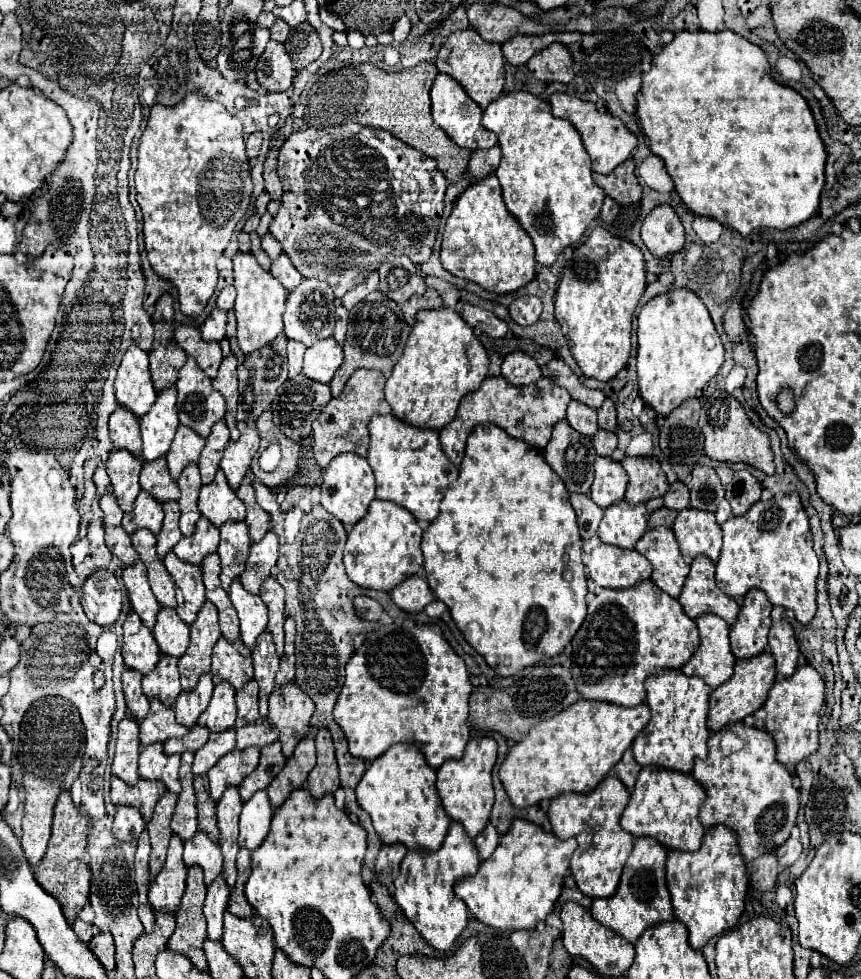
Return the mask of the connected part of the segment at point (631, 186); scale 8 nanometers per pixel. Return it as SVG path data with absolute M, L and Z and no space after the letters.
M628 159L624 163L620 163L612 173L608 175L598 175L594 173L594 183L598 187L604 189L604 193L608 197L612 197L618 205L626 207L626 205L634 205L640 201L642 197L642 187L634 175L634 161Z

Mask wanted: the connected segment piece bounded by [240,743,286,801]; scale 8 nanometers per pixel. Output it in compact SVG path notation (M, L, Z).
M272 743L268 747L264 747L258 769L252 775L248 775L240 785L240 799L248 801L256 791L266 789L268 783L282 771L284 763L286 763L286 759L282 755L280 743Z

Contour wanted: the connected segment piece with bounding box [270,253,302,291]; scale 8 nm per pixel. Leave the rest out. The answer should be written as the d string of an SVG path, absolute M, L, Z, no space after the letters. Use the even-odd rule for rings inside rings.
M282 255L272 263L270 273L284 285L286 291L294 291L298 287L298 283L302 281L302 275L296 271L296 267L292 267L292 261L288 259L288 255Z

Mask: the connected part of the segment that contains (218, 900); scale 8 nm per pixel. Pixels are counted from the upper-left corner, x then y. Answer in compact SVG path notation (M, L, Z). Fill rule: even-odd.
M218 875L214 883L208 887L206 903L204 903L204 917L208 921L208 939L220 941L222 939L222 915L228 905L228 887L224 875Z

